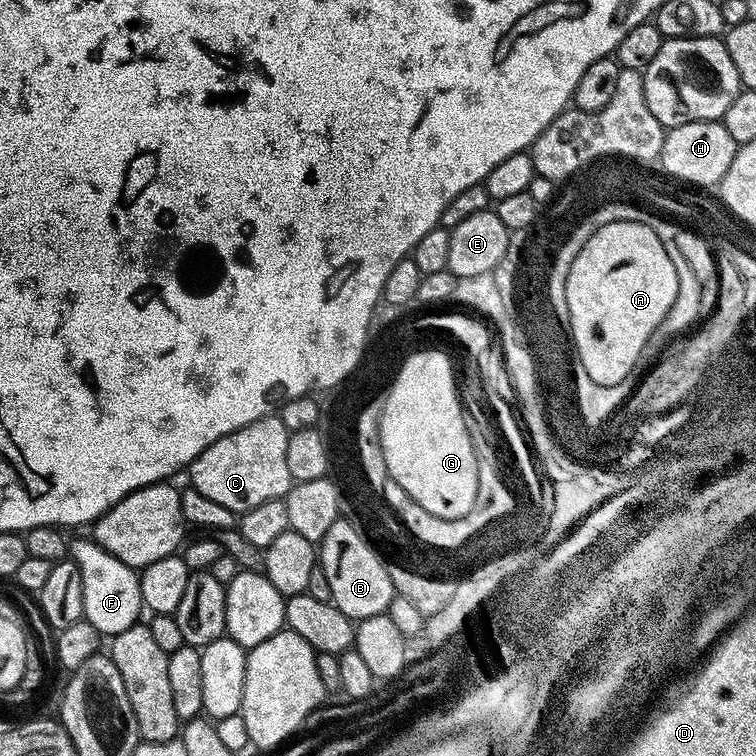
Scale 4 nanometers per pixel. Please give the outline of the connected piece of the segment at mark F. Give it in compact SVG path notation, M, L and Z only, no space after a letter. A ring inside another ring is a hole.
M91 538L72 540L70 556L80 570L84 603L83 619L88 620L108 638L117 636L122 630L126 630L131 624L141 619L140 577L137 569L126 566L126 562L102 550L102 546L98 546Z

